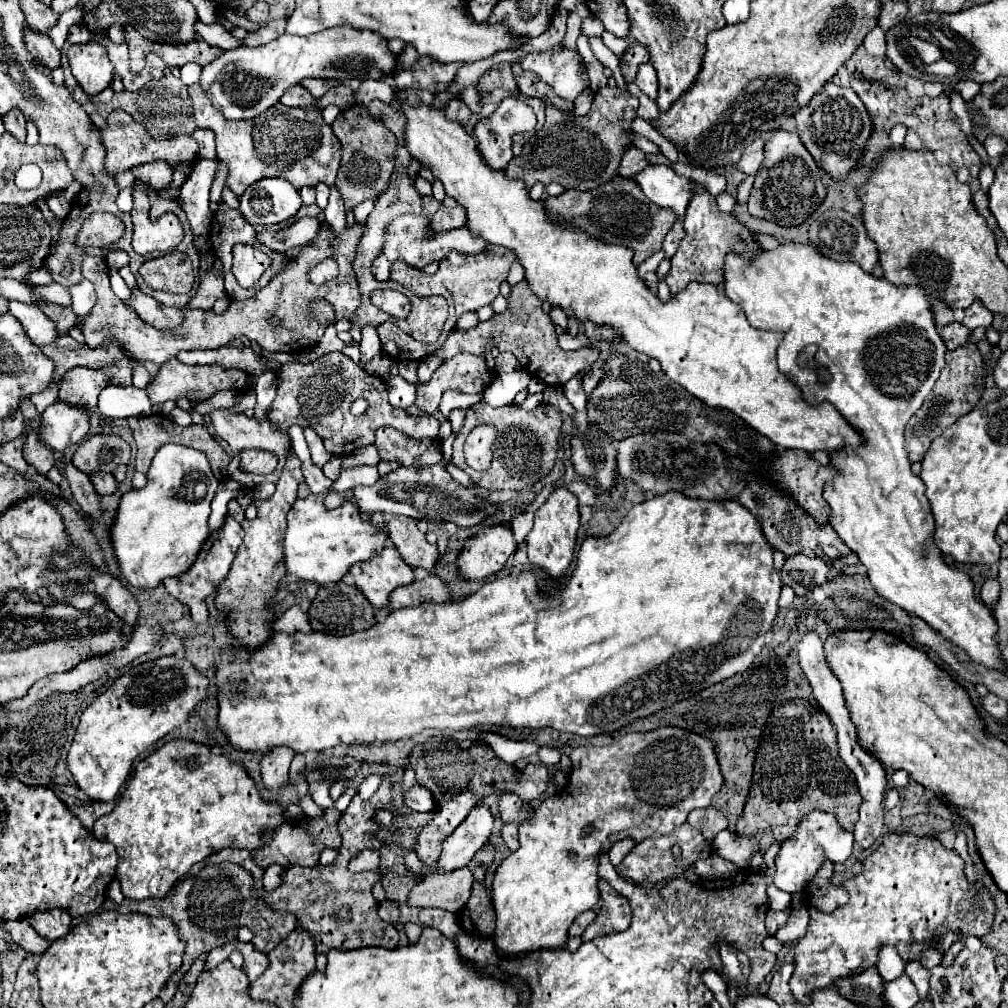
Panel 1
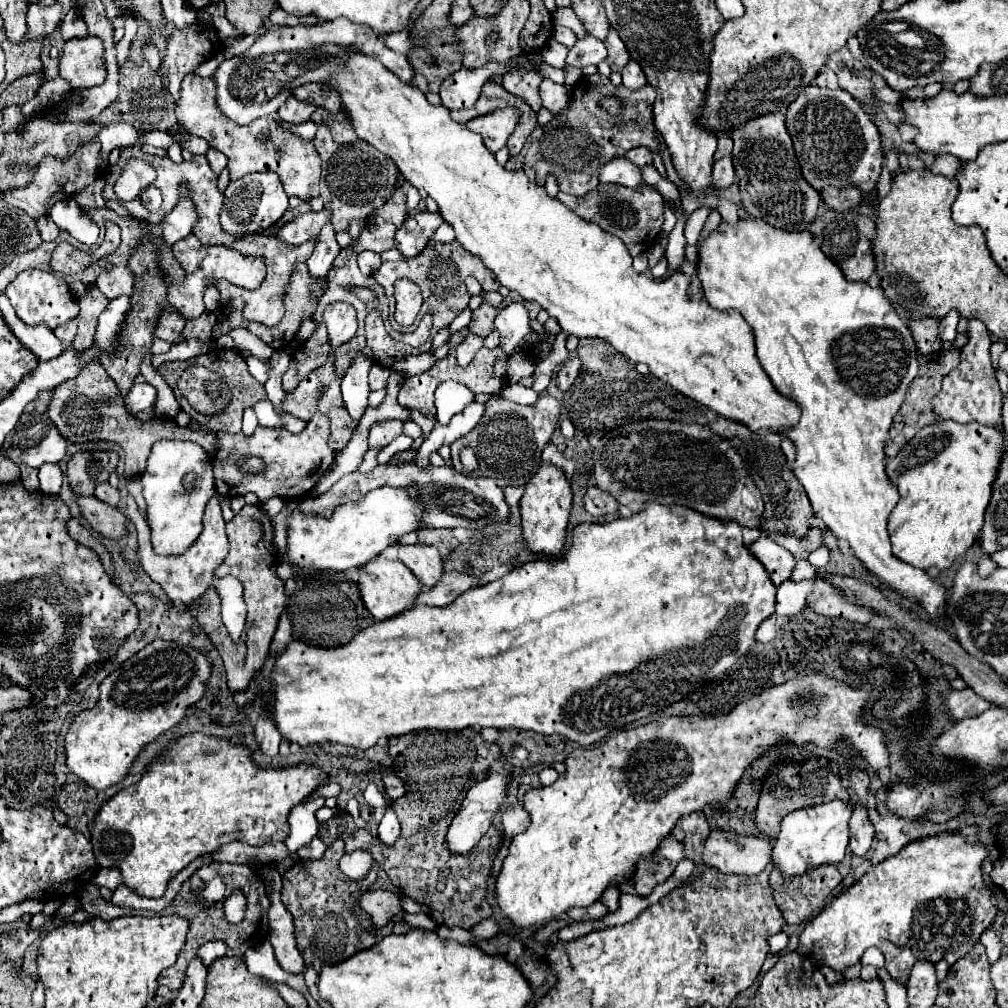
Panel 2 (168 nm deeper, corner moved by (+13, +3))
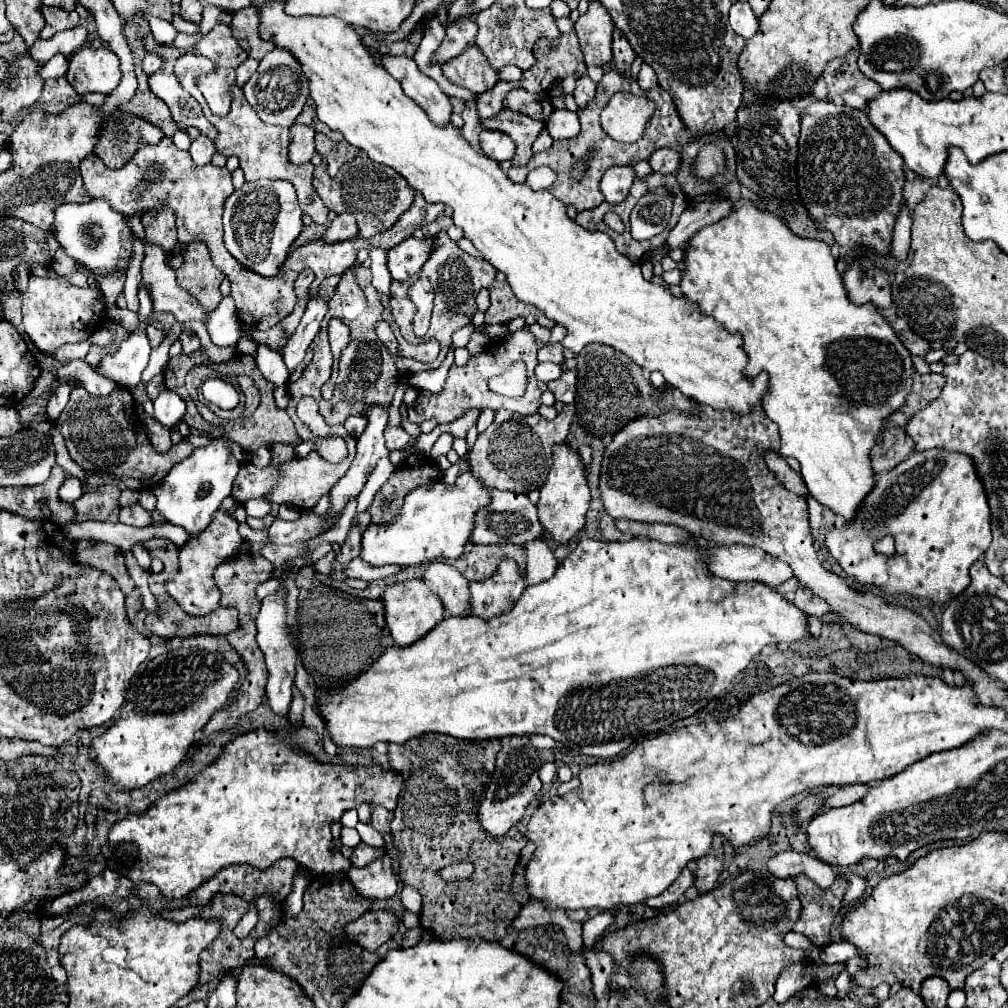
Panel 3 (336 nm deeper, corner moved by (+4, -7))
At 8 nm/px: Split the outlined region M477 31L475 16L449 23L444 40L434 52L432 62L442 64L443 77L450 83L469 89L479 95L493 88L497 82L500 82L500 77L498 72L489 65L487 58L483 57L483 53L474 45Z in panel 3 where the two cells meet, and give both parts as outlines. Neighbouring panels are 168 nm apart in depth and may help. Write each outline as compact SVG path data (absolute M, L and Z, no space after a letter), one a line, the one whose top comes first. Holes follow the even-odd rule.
M475 16L449 23L444 40L434 52L432 62L443 65L460 56L464 50L474 46L477 31Z
M476 45L464 50L454 60L441 66L443 77L462 88L482 94L500 82L498 72L489 65L487 58Z

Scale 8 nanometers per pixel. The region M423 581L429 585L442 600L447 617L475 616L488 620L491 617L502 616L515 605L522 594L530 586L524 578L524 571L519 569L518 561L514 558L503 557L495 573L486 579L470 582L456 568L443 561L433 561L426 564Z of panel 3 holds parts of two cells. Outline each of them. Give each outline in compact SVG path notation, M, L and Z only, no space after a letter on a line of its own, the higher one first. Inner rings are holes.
M503 557L491 577L470 582L472 615L488 620L509 613L529 586L518 561Z
M443 561L426 564L423 581L442 600L447 617L472 616L470 580Z

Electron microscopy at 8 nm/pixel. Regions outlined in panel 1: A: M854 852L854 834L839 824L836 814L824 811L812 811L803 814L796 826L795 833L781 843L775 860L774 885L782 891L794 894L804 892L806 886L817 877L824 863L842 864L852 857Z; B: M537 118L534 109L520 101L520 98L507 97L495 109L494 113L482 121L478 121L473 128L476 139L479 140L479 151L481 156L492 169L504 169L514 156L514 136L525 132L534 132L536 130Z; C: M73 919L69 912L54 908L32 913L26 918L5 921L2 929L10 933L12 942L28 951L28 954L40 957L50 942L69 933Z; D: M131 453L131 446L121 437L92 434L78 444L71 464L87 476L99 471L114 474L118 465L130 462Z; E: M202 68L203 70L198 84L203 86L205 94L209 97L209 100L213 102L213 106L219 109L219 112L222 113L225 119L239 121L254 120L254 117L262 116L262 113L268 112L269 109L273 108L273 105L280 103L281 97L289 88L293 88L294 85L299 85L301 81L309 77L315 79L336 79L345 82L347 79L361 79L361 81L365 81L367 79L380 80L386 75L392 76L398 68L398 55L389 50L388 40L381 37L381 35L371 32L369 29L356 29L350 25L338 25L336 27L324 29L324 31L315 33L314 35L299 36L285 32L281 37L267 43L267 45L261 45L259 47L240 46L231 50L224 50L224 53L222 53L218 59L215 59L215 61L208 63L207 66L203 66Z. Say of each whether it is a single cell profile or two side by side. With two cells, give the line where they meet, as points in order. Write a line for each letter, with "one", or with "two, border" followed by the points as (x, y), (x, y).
A: one
B: one
C: two, border (26, 918), (39, 933), (50, 941)
D: one
E: one

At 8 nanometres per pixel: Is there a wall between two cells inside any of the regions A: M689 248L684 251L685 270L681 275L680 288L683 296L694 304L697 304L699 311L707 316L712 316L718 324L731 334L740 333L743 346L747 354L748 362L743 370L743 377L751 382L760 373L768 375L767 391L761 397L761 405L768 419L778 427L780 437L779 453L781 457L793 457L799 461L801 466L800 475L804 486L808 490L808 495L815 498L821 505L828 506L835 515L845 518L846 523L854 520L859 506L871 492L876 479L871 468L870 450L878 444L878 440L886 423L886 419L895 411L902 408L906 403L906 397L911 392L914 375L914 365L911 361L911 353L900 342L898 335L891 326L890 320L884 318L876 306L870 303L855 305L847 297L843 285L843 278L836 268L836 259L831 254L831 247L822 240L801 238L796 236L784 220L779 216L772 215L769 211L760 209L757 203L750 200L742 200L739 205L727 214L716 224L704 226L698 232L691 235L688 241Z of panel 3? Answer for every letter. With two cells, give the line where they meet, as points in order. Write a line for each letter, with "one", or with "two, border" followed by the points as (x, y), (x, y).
A: one

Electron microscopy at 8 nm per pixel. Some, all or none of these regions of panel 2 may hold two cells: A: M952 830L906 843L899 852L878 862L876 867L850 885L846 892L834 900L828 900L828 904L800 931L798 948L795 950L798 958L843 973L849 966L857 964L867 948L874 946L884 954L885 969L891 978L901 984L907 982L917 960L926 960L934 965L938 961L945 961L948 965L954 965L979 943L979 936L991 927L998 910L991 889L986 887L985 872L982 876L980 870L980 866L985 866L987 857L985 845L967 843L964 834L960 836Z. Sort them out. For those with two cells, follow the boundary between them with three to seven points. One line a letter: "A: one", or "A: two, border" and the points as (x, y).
A: one

